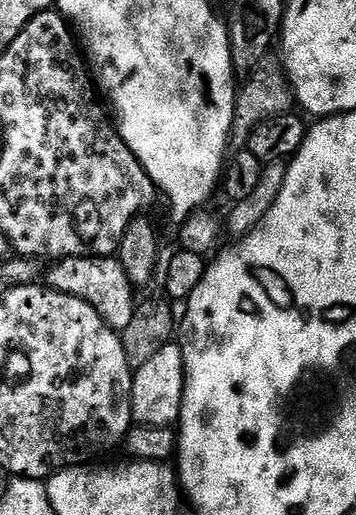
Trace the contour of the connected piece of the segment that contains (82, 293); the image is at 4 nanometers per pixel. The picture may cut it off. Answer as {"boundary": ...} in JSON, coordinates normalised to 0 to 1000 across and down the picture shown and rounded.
{"boundary":[[[191,497],[160,503],[146,515],[149,520],[138,518],[129,528],[132,557],[253,586],[253,594],[275,602],[312,637],[346,641],[365,633],[382,614],[388,581],[376,571],[376,553],[334,503],[315,497]]]}

